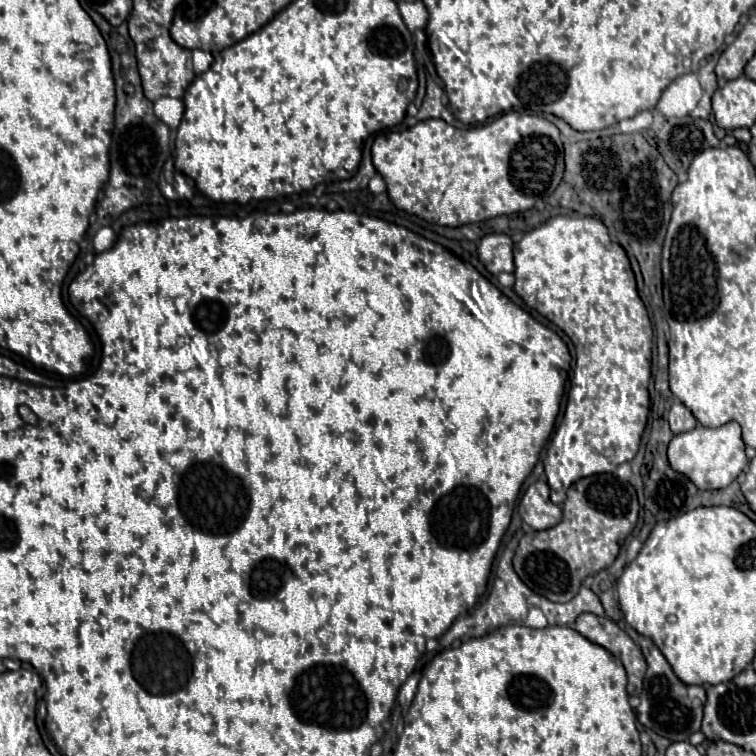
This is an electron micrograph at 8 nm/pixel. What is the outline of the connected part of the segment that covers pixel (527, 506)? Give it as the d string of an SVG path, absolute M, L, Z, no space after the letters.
M534 482L528 486L528 490L524 492L518 504L518 512L522 520L534 530L552 528L562 520L560 508L550 502L548 494L550 494L550 488L546 482Z

